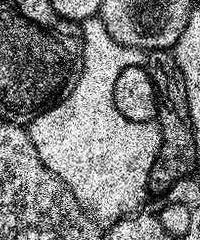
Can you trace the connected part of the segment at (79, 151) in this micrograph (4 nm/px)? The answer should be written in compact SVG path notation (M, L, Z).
M100 16L88 18L80 23L81 39L83 40L83 72L79 72L79 80L75 80L75 88L61 101L35 116L33 122L28 123L27 129L31 136L31 144L35 144L35 152L39 152L39 160L67 184L67 188L79 200L79 204L93 217L98 224L112 224L134 214L141 209L150 197L149 177L151 168L155 164L155 156L159 156L161 147L161 130L156 121L136 122L127 120L123 112L113 99L115 80L119 80L123 68L145 66L146 51L119 44L111 32L107 32L107 24L103 24Z

